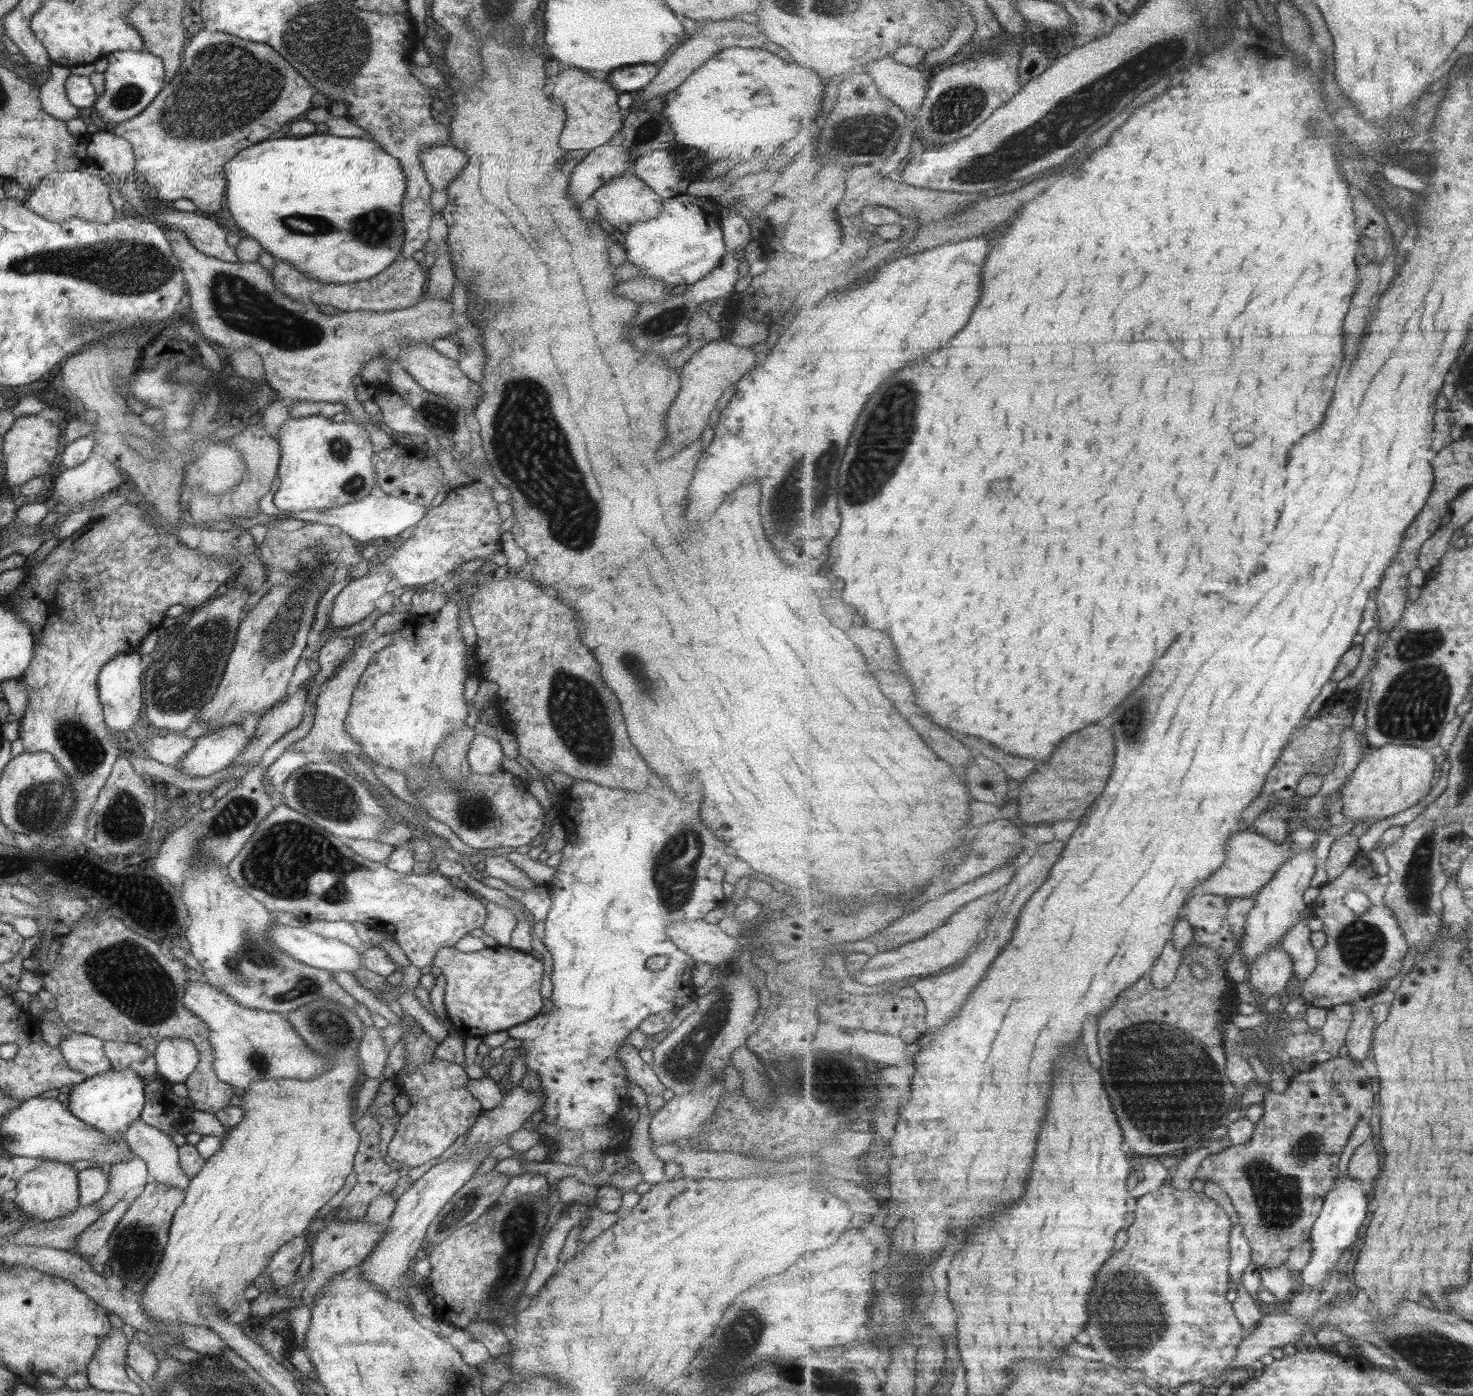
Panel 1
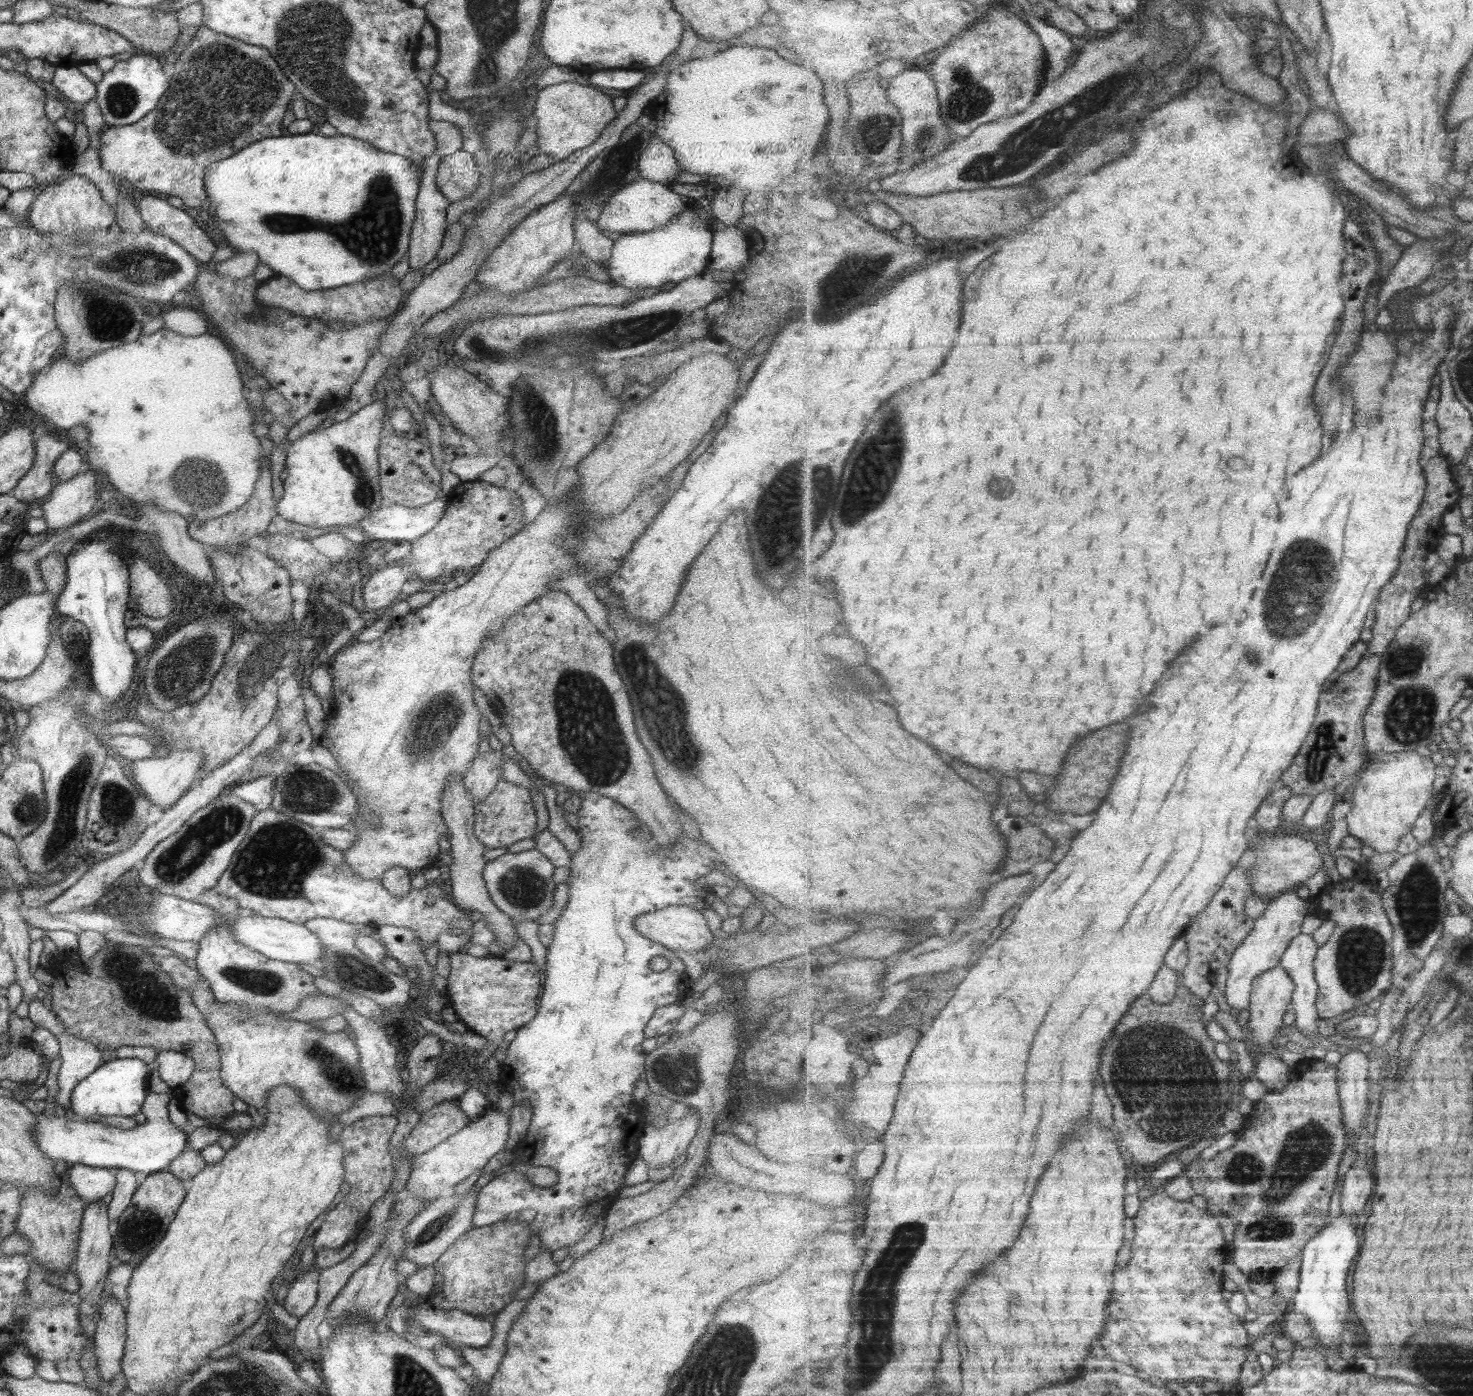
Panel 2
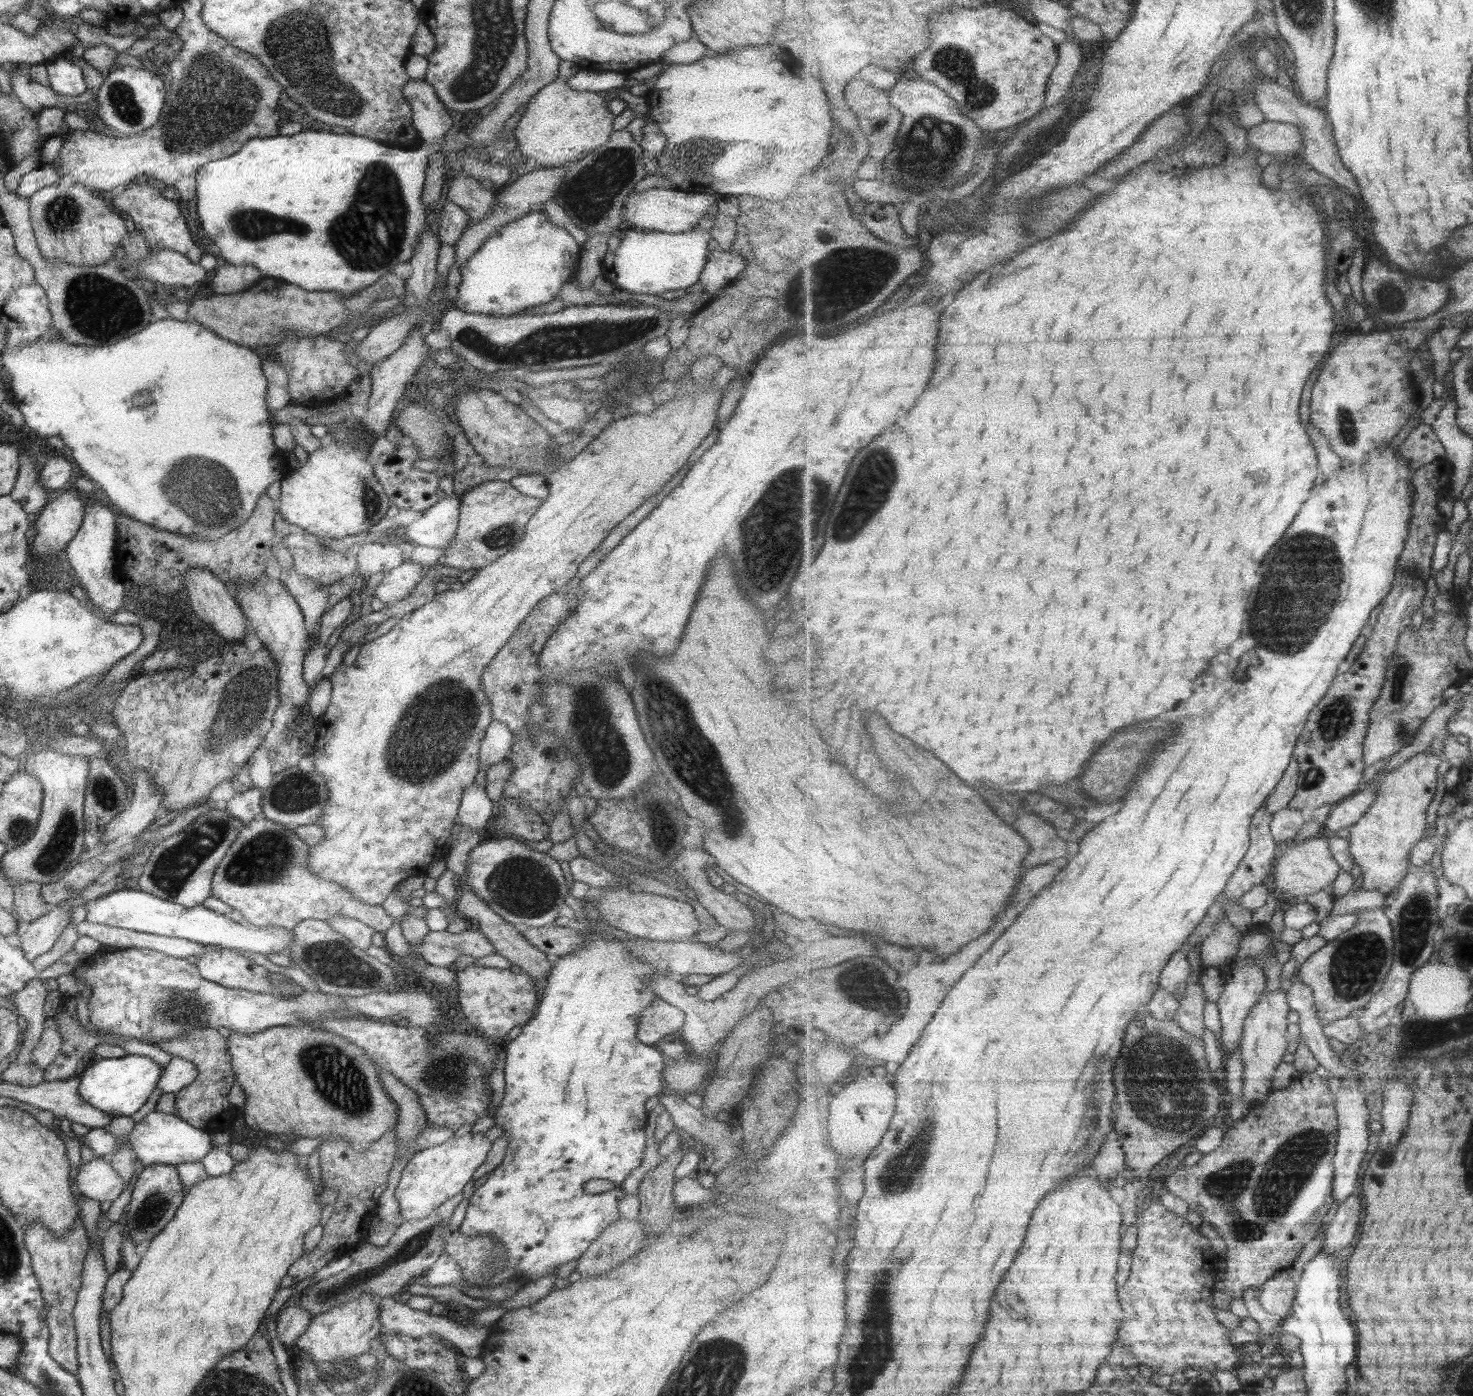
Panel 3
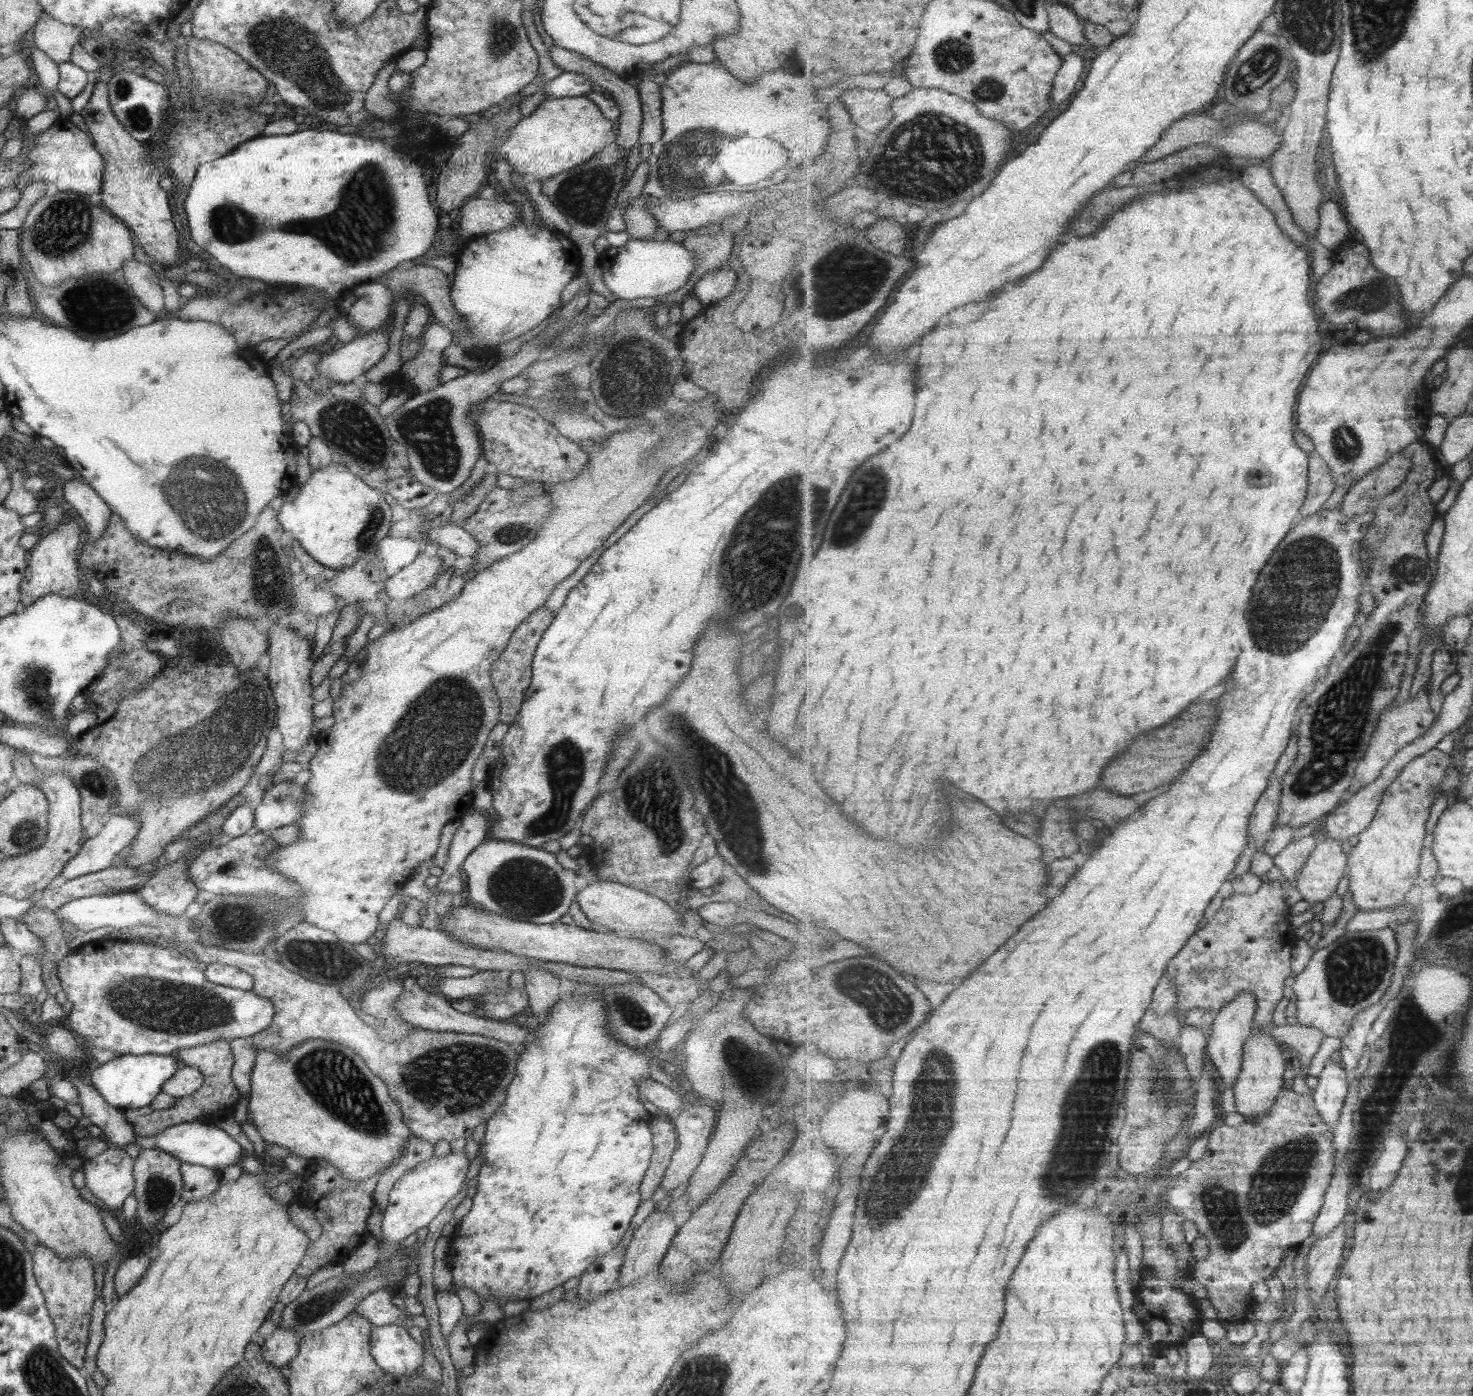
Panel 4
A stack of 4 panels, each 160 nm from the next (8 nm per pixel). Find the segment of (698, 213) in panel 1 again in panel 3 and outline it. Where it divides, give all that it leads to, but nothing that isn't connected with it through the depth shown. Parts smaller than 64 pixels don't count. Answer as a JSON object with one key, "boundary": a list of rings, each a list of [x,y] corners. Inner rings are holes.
{"boundary":[[[701,227],[680,234],[626,229],[615,252],[604,255],[601,275],[613,287],[635,294],[661,294],[665,290],[687,288],[698,281],[707,254],[709,234]]]}

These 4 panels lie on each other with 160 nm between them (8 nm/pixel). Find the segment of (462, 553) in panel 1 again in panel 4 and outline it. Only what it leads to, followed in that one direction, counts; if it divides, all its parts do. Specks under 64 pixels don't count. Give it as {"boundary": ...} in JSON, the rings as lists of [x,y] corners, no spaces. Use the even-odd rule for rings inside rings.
{"boundary":[[[492,488],[478,504],[476,512],[461,526],[478,542],[478,551],[473,558],[478,566],[476,570],[479,571],[487,567],[487,564],[497,562],[529,544],[553,509],[554,506],[547,495],[536,496],[535,500],[522,504],[510,504],[510,489]]]}

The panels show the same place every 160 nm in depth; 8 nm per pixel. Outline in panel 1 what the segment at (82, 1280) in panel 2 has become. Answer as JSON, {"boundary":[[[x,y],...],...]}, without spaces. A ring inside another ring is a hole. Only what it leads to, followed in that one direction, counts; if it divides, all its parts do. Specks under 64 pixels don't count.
{"boundary":[[[137,1155],[125,1162],[118,1162],[110,1167],[106,1173],[108,1176],[108,1187],[105,1195],[95,1202],[99,1215],[109,1211],[117,1202],[123,1199],[125,1193],[135,1186],[144,1186],[148,1175],[146,1164]]]}

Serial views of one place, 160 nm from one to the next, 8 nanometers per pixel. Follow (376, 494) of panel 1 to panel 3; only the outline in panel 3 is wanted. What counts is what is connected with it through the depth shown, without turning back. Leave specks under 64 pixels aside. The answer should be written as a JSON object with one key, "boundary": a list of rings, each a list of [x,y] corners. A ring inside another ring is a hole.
{"boundary":[[[455,495],[447,496],[427,508],[418,520],[394,527],[393,530],[413,545],[433,546],[444,550],[455,538],[459,503],[460,499]]]}

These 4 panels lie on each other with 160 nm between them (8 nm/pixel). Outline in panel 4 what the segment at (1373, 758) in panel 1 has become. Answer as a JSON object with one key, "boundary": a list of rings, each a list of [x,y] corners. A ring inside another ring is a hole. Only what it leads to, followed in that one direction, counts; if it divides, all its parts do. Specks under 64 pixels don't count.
{"boundary":[[[1431,750],[1423,756],[1415,758],[1405,766],[1397,780],[1387,788],[1379,805],[1377,814],[1369,828],[1358,835],[1358,844],[1348,853],[1349,871],[1351,876],[1349,889],[1354,903],[1360,910],[1381,910],[1405,903],[1407,892],[1420,881],[1421,856],[1423,842],[1427,836],[1427,820],[1431,816],[1431,808],[1436,794],[1441,790],[1441,782],[1447,776],[1447,767],[1451,764],[1451,756],[1441,750]]]}

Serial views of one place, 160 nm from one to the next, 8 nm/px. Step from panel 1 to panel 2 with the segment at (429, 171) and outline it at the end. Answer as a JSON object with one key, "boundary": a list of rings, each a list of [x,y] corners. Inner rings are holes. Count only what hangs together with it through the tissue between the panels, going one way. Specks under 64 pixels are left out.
{"boundary":[[[459,149],[439,161],[436,185],[449,203],[471,196],[479,181],[477,165],[470,153]]]}

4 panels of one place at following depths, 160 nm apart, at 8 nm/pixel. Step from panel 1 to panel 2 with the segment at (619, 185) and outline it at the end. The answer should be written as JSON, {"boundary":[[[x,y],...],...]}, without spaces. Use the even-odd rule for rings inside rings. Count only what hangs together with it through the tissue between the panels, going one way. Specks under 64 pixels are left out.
{"boundary":[[[639,178],[635,182],[631,182],[629,186],[618,190],[609,198],[595,223],[599,231],[607,230],[607,232],[616,232],[621,235],[645,233],[655,230],[655,228],[663,228],[666,222],[694,206],[694,201],[688,196],[671,192],[666,185]]]}

